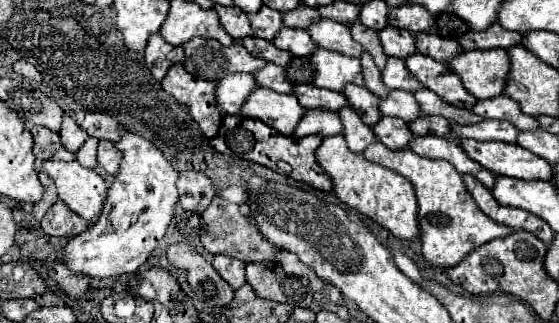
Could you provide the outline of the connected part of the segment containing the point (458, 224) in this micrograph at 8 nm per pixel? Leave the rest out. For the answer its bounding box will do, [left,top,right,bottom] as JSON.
[364,143,514,267]

